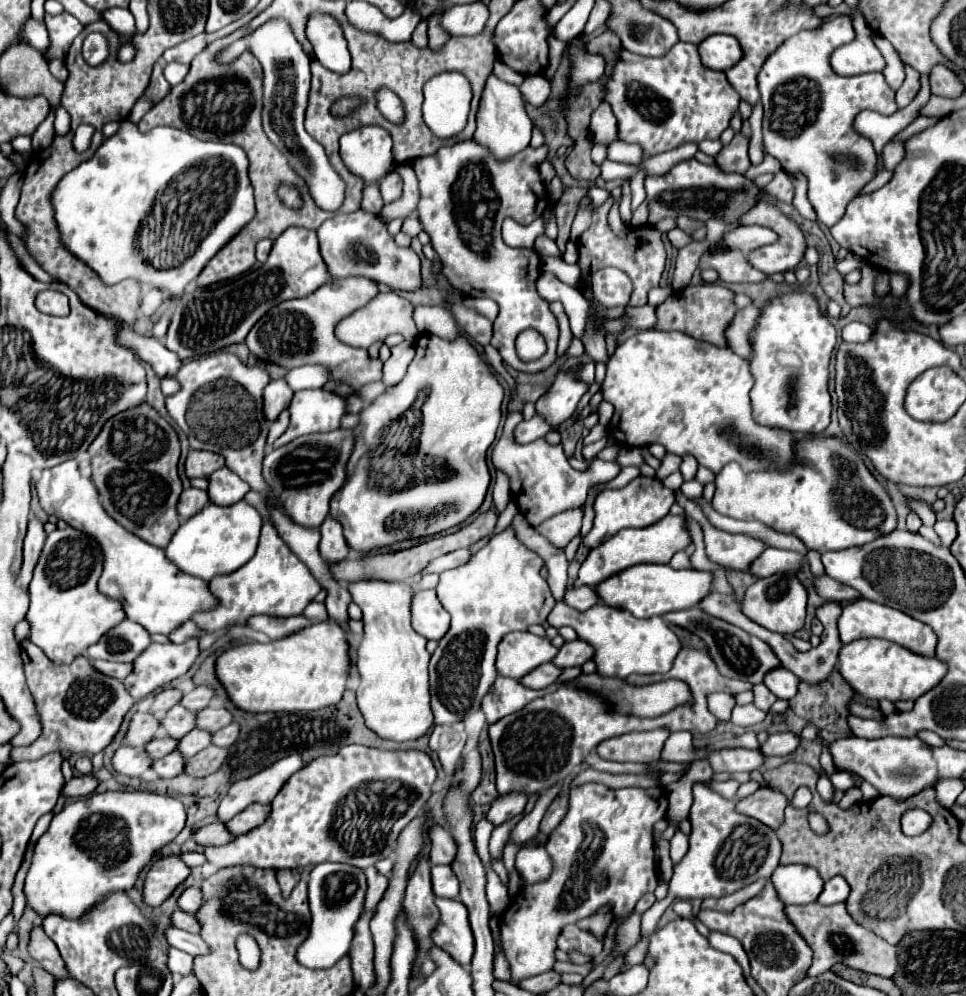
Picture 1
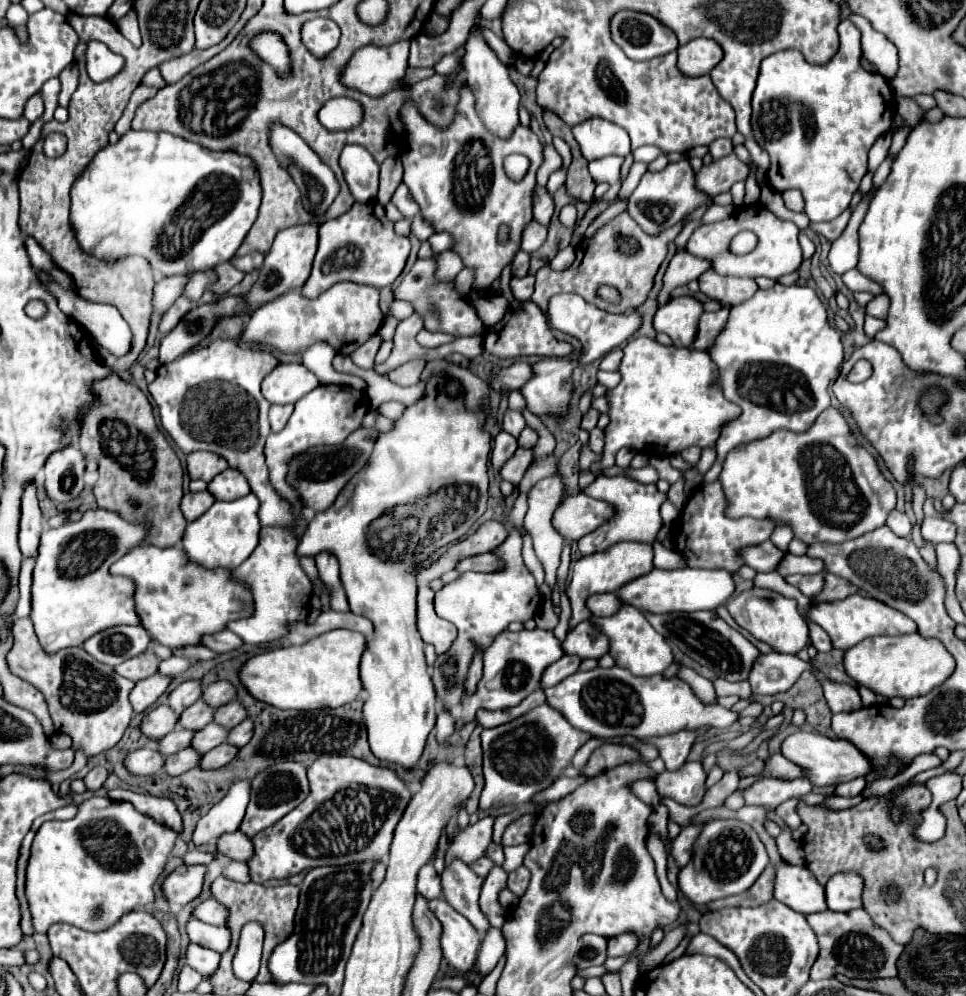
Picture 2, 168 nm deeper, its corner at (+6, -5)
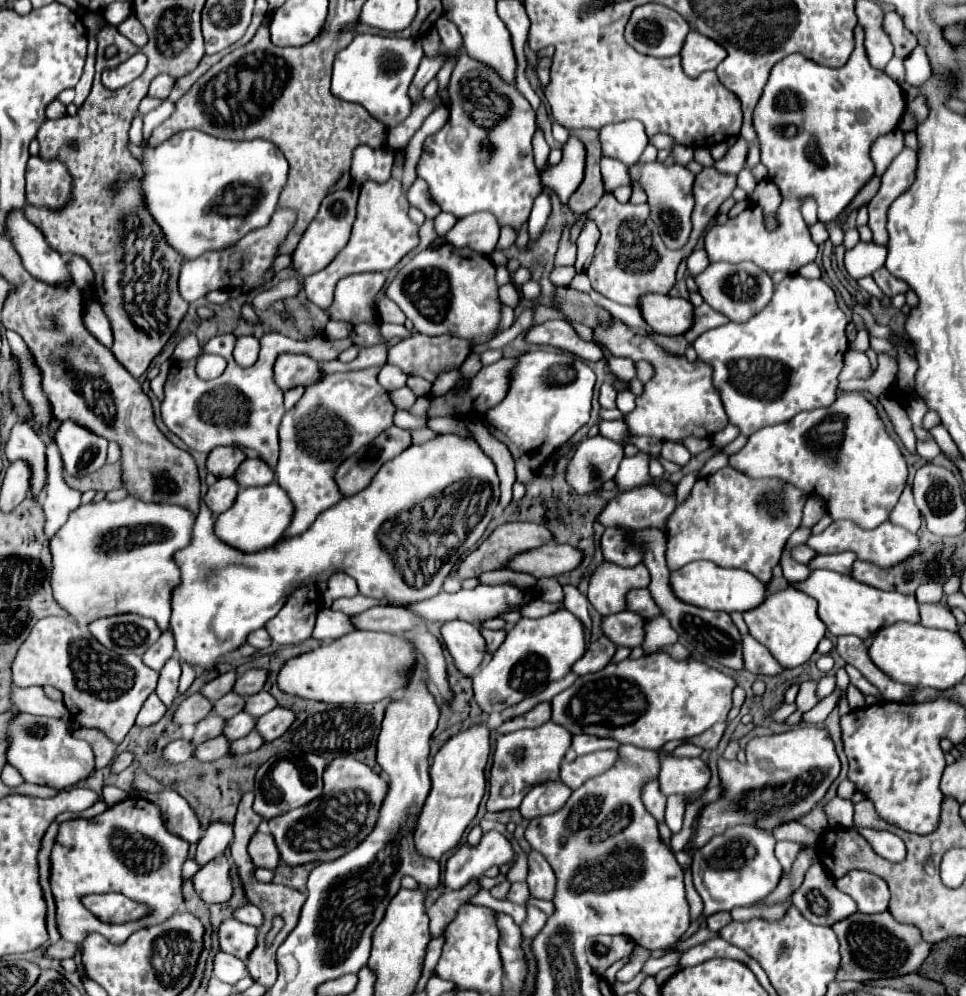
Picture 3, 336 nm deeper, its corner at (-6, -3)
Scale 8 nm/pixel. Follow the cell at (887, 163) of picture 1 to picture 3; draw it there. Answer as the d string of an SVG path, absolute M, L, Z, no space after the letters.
M859 242L853 250L845 252L845 268L851 278L863 278L883 268L887 258L887 248L875 242Z

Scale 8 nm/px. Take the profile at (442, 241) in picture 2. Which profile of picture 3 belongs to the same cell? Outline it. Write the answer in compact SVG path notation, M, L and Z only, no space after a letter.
M477 212L459 218L457 224L445 234L445 240L453 246L473 248L477 252L491 254L499 240L499 222L491 212Z

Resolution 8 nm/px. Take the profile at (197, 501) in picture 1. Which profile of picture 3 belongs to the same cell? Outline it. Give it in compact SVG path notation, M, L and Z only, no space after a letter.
M219 478L213 486L209 486L209 492L205 494L205 504L213 510L213 514L219 516L233 506L237 494L239 484L235 482L235 478Z

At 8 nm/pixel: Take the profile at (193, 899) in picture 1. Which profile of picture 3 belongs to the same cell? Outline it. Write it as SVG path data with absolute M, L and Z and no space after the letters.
M247 904L247 906L237 908L237 910L235 910L235 918L237 918L239 922L253 924L253 926L257 926L257 928L263 924L263 912L261 912L257 906L253 906L253 904Z

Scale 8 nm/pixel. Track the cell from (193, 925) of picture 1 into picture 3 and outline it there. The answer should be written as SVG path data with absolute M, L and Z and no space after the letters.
M225 920L219 928L219 944L223 952L247 960L247 954L257 946L257 928L239 920Z

